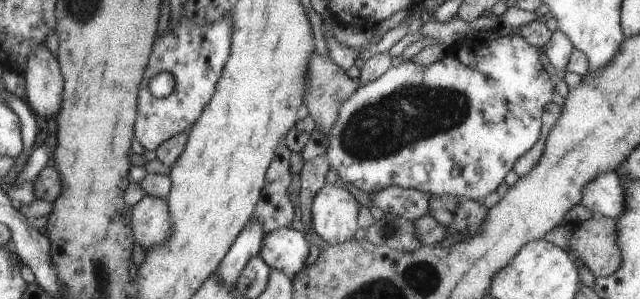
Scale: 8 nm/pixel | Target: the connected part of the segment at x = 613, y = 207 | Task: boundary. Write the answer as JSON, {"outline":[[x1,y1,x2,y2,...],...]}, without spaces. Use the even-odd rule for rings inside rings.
{"outline":[[615,172,600,173,582,189,580,204,591,213,616,219,624,208,624,190]]}

